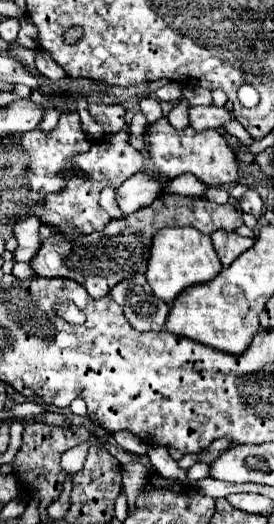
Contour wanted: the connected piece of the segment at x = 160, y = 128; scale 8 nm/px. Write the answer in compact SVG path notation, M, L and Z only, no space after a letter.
M162 116L158 122L146 126L144 134L148 142L148 160L156 174L160 174L166 180L172 180L180 174L194 174L200 180L204 180L208 186L222 186L230 184L238 178L236 170L236 156L230 150L230 146L224 142L218 130L194 130L192 126L186 126L184 130L176 130L170 126L170 122Z

